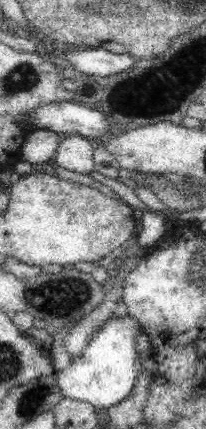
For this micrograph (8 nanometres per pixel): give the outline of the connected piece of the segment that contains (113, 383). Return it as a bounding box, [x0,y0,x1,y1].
[55,317,144,410]

